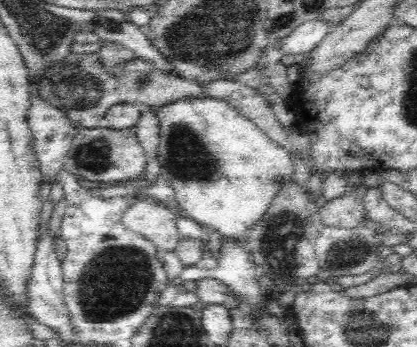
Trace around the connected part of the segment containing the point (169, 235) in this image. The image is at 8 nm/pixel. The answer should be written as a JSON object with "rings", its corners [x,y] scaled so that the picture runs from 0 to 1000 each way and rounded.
{"rings":[[[321,576],[293,620],[293,651],[379,715],[379,726],[412,726],[432,695],[422,660],[422,602],[403,605],[391,588],[357,576]]]}

